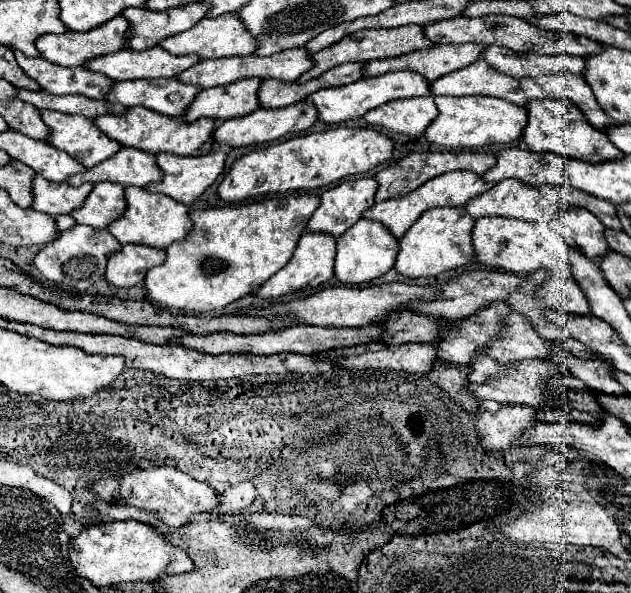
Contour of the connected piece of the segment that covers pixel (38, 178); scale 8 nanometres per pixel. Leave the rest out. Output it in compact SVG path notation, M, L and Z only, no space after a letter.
M34 175L32 193L34 193L34 211L42 211L48 215L64 215L84 203L84 197L92 191L90 183L80 187L72 187L68 183L52 183L42 175Z

